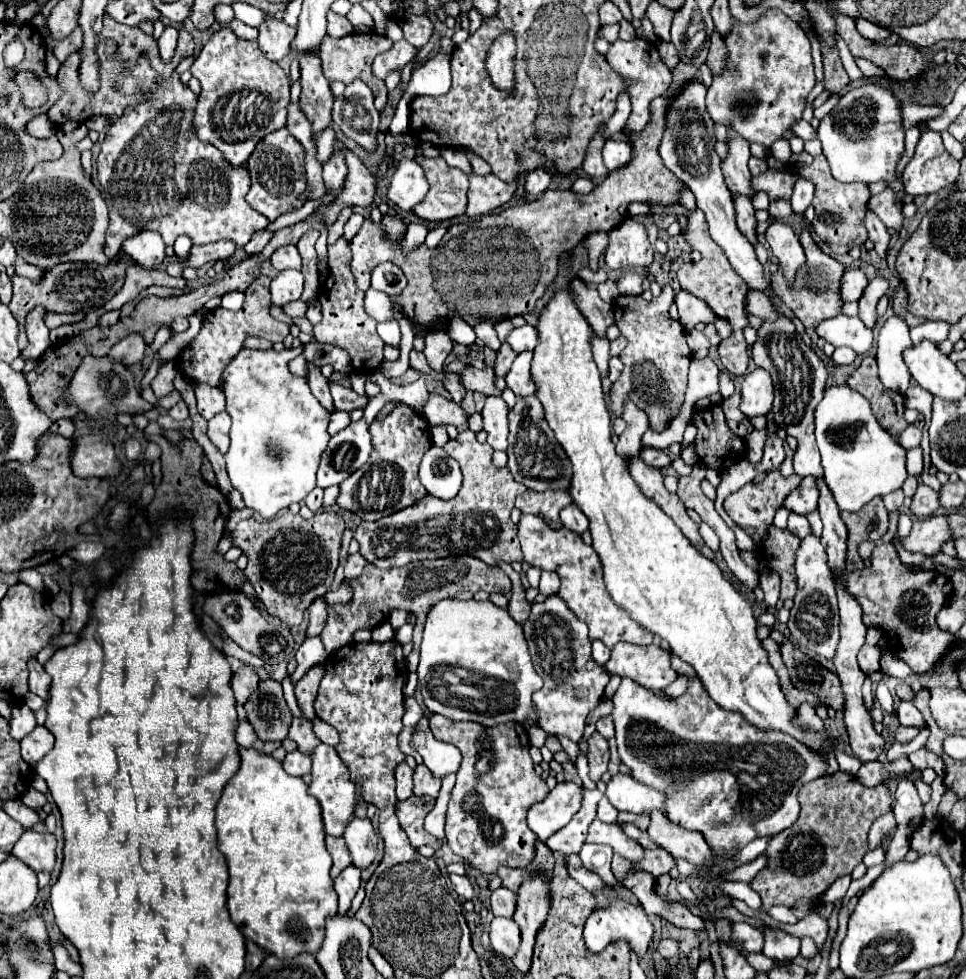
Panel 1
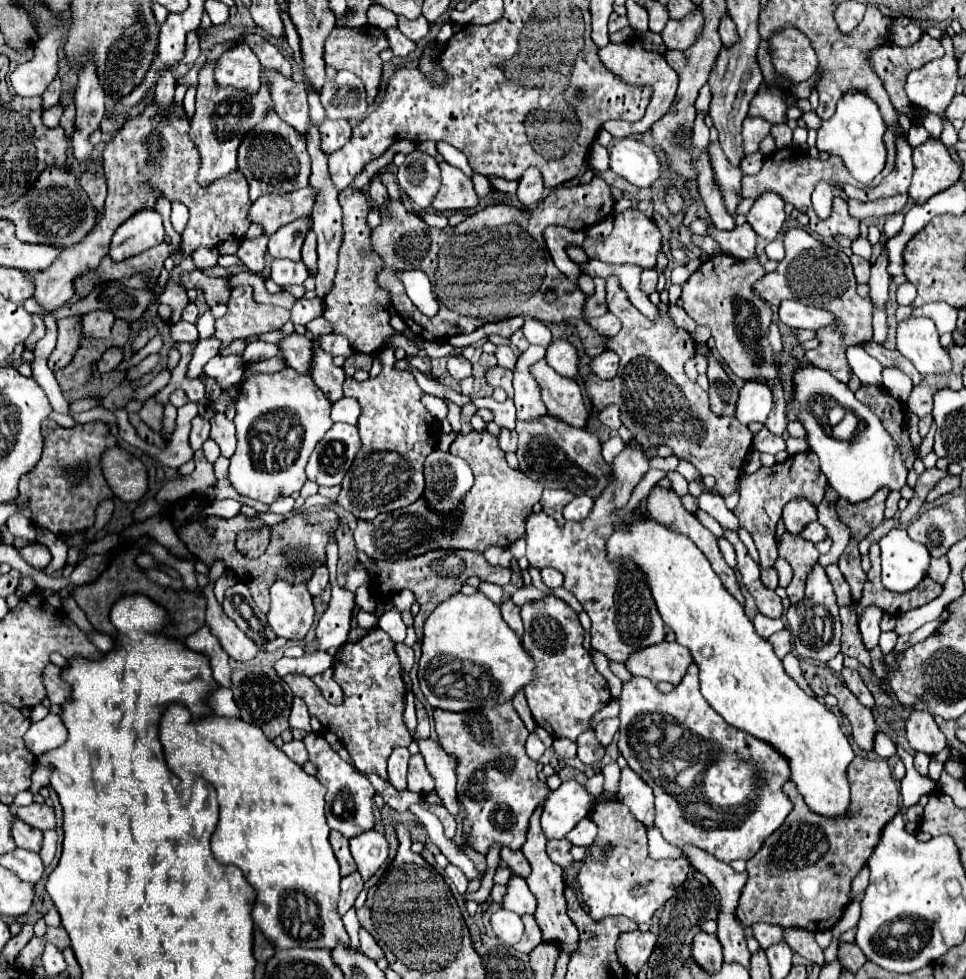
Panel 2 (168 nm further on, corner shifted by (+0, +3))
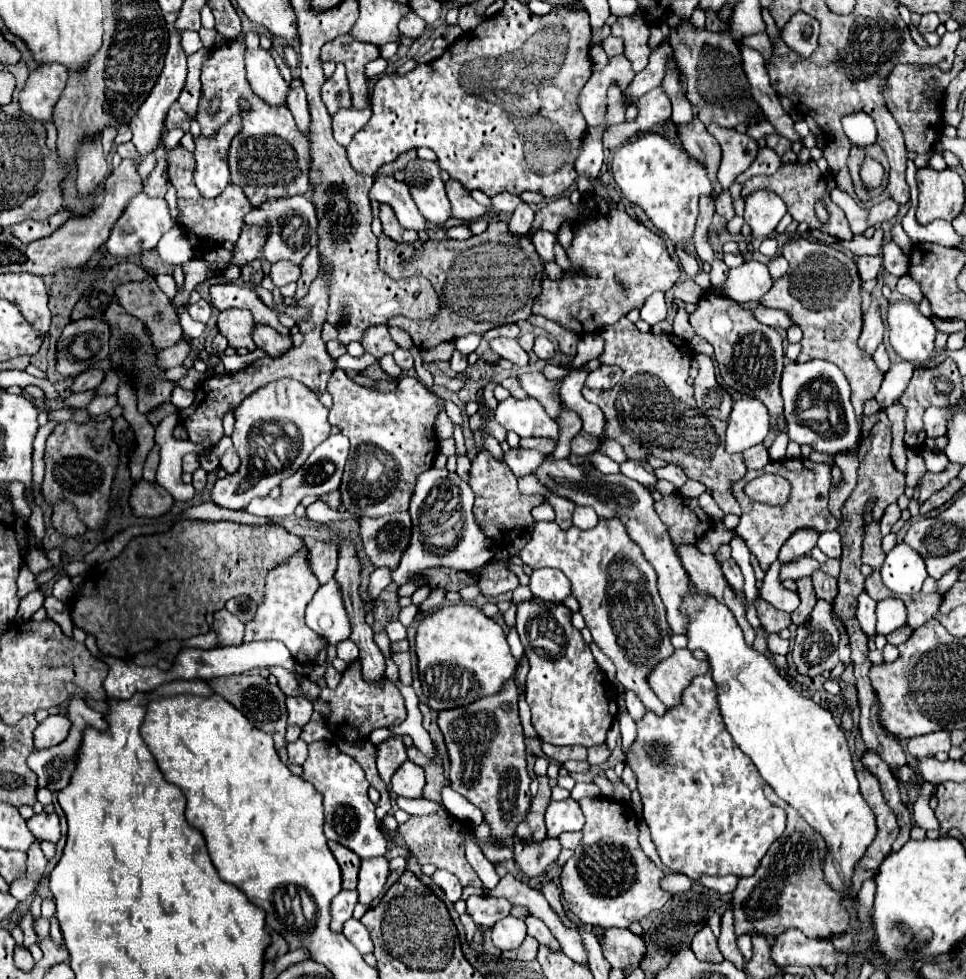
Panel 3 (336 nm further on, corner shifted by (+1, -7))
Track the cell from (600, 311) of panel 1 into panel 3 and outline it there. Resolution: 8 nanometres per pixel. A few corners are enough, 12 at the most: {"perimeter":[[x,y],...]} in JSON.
{"perimeter":[[537,230],[533,244],[543,262],[555,262],[557,236]]}

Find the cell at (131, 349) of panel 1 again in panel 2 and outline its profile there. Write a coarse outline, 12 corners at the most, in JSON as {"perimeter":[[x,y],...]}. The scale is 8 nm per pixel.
{"perimeter":[[108,348],[96,362],[98,372],[112,372],[122,362],[120,348]]}

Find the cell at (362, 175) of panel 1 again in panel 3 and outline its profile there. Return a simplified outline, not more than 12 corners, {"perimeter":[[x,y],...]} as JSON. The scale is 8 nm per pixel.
{"perimeter":[[379,204],[383,232],[395,242],[413,242],[417,232],[399,224],[389,204]]}

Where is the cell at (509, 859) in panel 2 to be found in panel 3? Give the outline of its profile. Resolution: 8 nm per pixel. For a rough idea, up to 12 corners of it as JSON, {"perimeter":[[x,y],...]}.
{"perimeter":[[557,838],[513,844],[513,860],[529,878],[557,860]]}

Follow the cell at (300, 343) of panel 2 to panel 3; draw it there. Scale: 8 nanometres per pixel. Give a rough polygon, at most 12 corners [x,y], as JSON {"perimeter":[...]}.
{"perimeter":[[255,326],[253,340],[267,356],[279,358],[293,346],[269,326]]}

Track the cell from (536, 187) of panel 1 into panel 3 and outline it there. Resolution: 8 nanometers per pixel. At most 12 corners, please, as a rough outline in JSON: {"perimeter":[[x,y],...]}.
{"perimeter":[[521,202],[509,230],[517,236],[529,234],[535,212],[527,202]]}

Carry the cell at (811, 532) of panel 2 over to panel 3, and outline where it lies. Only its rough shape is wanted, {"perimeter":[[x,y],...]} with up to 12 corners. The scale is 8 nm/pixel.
{"perimeter":[[837,530],[821,532],[817,548],[829,558],[841,556],[841,538]]}

